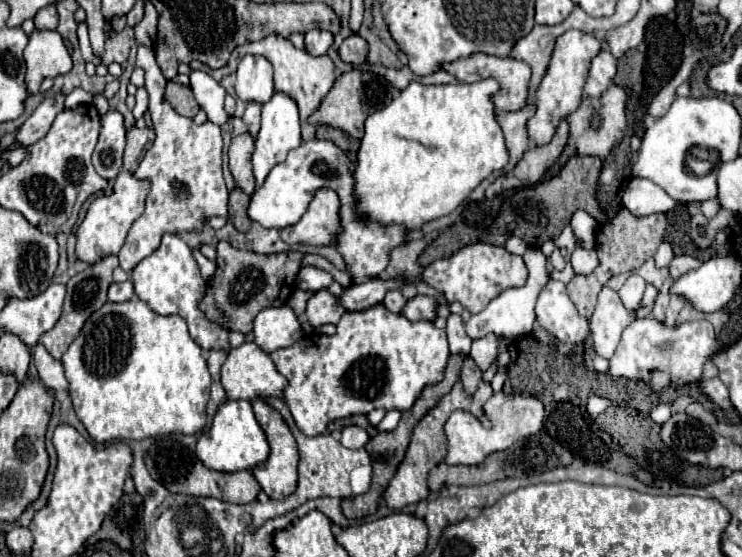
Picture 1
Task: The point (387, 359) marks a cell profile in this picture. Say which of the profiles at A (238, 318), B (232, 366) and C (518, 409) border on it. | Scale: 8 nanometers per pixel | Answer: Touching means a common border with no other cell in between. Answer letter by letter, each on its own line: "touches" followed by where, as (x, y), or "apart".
A: apart
B: touches (280, 373)
C: apart

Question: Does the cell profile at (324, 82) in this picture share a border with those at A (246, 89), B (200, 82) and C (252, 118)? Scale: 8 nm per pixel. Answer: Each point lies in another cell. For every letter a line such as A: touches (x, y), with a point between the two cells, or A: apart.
A: touches (262, 56)
B: touches (206, 73)
C: apart

